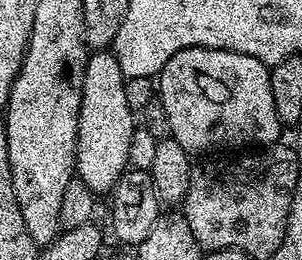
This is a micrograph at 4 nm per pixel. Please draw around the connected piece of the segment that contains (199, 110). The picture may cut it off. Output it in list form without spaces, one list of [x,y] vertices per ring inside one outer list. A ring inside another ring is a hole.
[[[183,49],[178,55],[170,55],[164,65],[164,73],[180,73],[180,145],[189,155],[208,153],[211,149],[240,151],[243,145],[271,147],[281,140],[282,124],[274,107],[270,89],[269,66],[250,55],[242,55],[225,49]]]

